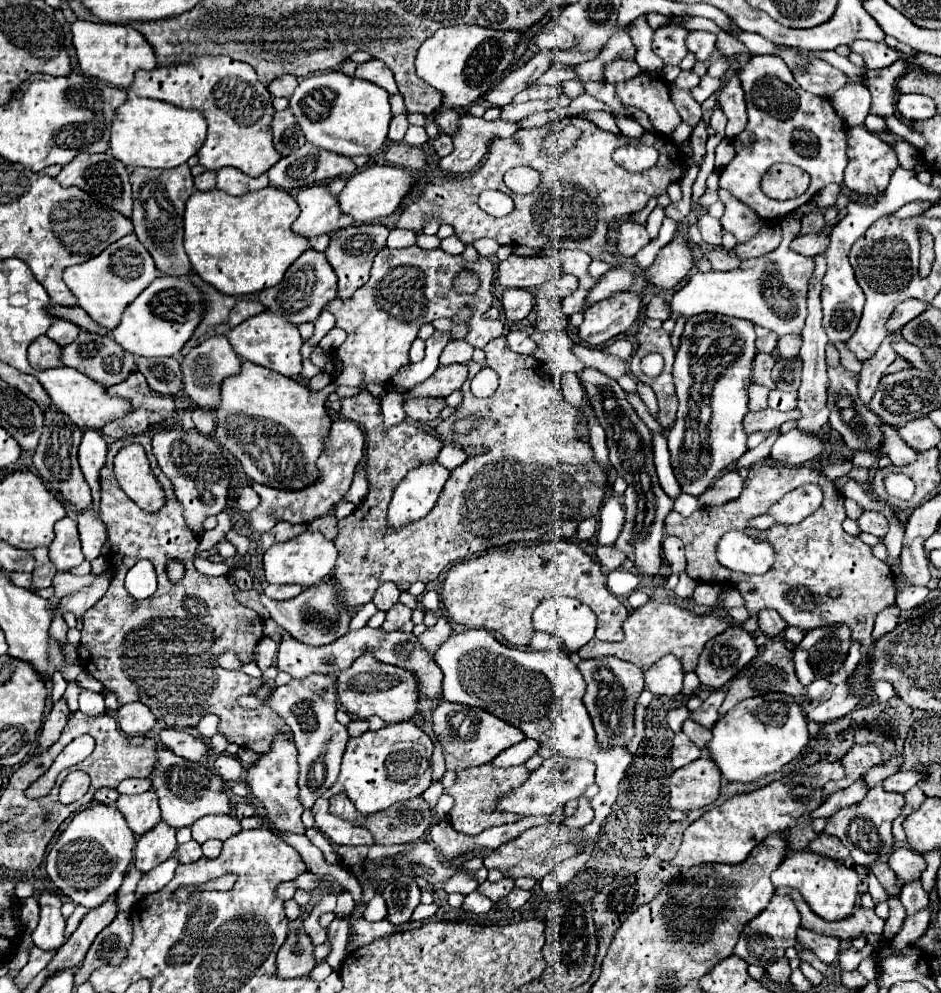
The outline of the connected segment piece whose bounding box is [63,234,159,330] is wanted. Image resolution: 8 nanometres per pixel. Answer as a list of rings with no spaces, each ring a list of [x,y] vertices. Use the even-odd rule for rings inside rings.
[[[129,234],[115,244],[111,244],[107,250],[103,250],[99,256],[71,266],[63,272],[63,282],[67,288],[75,294],[79,306],[103,328],[113,330],[117,322],[121,322],[121,312],[133,302],[147,286],[157,278],[157,268],[153,264],[151,254],[147,248],[137,240],[135,234]]]

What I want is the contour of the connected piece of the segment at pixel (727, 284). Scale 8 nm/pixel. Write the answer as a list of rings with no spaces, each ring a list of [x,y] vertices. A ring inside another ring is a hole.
[[[781,244],[777,250],[761,258],[743,260],[737,270],[707,274],[697,272],[679,292],[675,292],[671,300],[671,312],[681,316],[715,312],[771,328],[779,336],[799,334],[807,318],[807,284],[813,268],[813,258],[791,252],[789,246]]]

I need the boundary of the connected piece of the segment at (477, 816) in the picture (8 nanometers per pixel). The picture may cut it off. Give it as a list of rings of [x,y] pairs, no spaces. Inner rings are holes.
[[[485,764],[485,766],[457,772],[455,784],[445,790],[445,794],[449,794],[455,800],[451,810],[451,826],[461,834],[475,836],[491,826],[517,822],[519,816],[513,816],[511,812],[497,812],[497,800],[505,792],[511,792],[513,788],[517,788],[517,784],[523,784],[527,778],[529,778],[529,770],[523,764],[511,766],[511,768],[497,768],[493,764]]]

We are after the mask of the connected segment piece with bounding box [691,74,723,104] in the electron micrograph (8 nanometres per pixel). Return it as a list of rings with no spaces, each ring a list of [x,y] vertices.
[[[705,74],[705,76],[701,78],[701,84],[699,84],[697,88],[693,88],[691,94],[693,94],[693,98],[695,98],[699,104],[703,104],[711,94],[717,94],[717,92],[721,90],[721,86],[723,86],[721,78],[711,78],[711,76]]]

